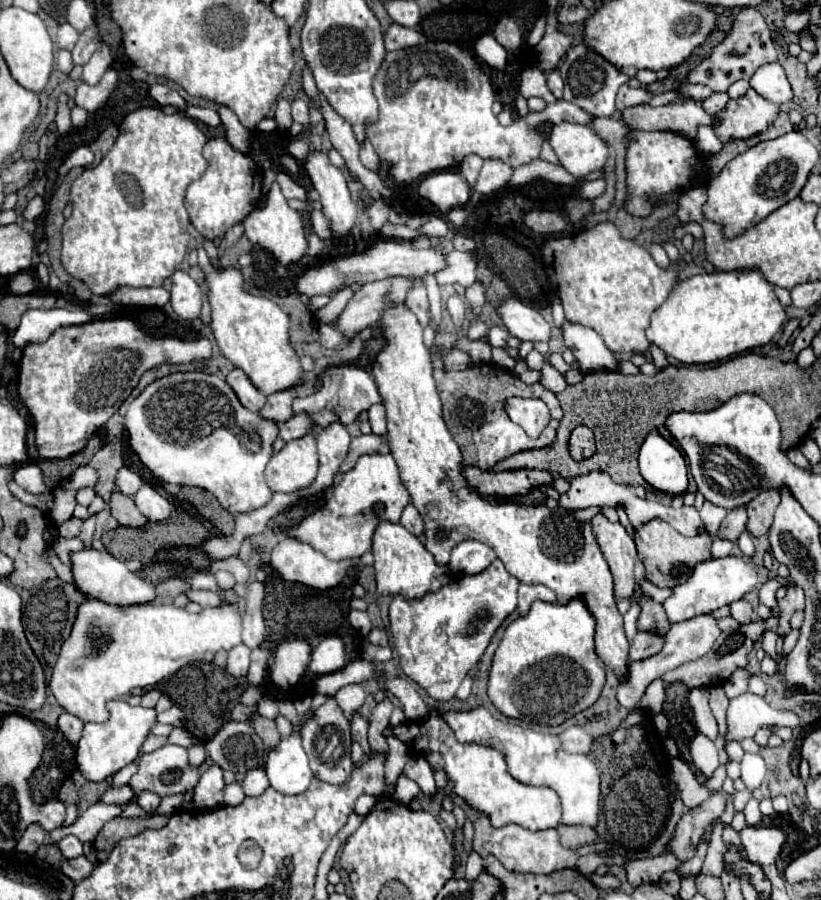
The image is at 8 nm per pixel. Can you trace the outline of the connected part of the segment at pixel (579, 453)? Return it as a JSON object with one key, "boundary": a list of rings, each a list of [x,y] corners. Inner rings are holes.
{"boundary":[[[584,425],[576,427],[572,431],[572,437],[570,437],[570,449],[572,449],[572,457],[574,459],[588,459],[596,451],[594,433]]]}

